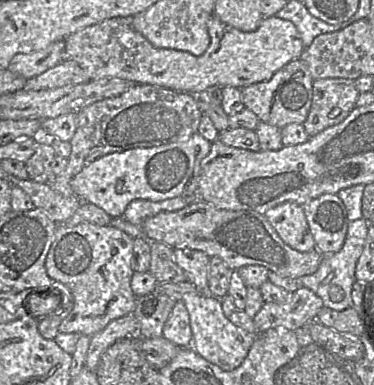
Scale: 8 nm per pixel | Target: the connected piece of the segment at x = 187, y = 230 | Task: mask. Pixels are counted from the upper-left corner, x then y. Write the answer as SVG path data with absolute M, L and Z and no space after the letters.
M207 202L191 203L172 212L161 212L142 223L145 237L174 249L190 248L219 257L232 270L259 265L282 276L297 278L315 273L322 253L316 249L300 252L287 245L264 214L221 209Z

